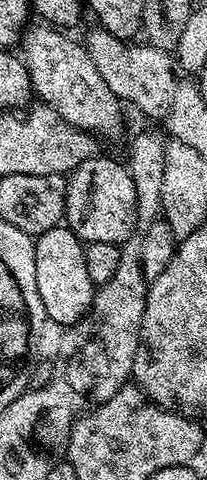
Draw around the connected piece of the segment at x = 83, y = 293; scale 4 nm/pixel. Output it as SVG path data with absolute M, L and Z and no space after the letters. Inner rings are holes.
M59 226L41 232L34 241L36 254L36 290L40 290L40 302L49 323L69 326L75 324L92 306L96 285L88 278L88 266L84 262L84 244L74 231Z

